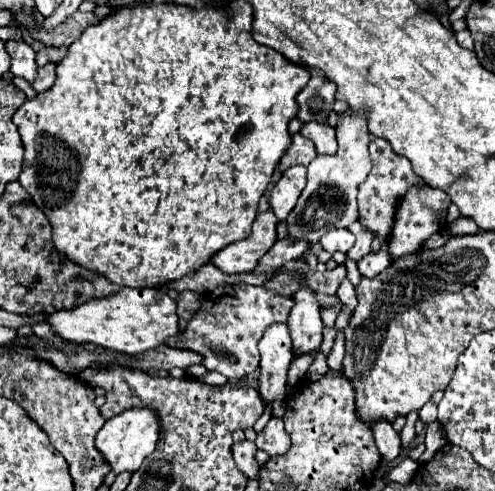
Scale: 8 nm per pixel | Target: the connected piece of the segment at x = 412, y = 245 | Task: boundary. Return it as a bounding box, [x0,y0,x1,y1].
[389,184,451,260]

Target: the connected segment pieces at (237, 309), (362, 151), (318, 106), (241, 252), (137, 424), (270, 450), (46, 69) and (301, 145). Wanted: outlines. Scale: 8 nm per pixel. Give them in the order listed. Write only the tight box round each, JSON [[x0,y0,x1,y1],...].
[[165,284,291,382],[287,108,371,244],[297,70,337,124],[211,210,277,274],[95,408,159,472],[255,418,291,456],[33,62,55,92],[279,134,317,170]]

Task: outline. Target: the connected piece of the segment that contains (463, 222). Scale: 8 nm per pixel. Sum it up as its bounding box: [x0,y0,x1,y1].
[449,216,479,234]

